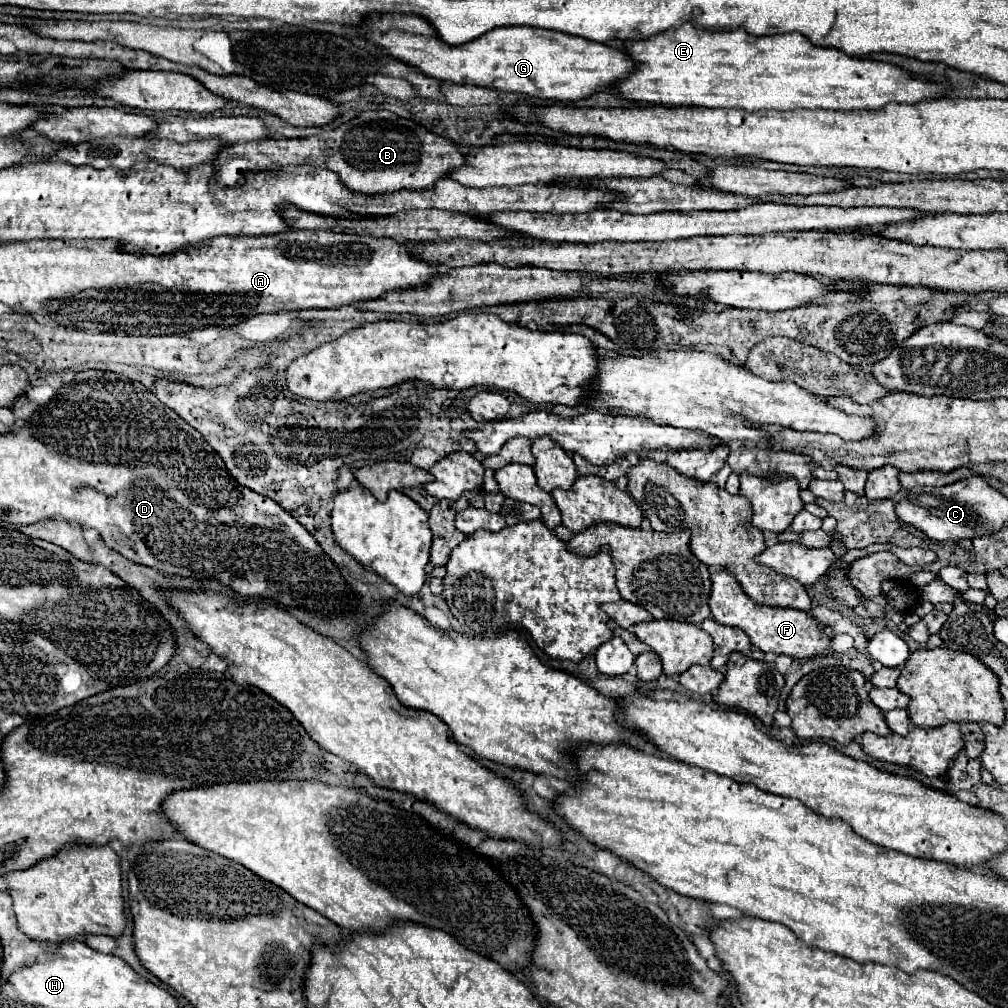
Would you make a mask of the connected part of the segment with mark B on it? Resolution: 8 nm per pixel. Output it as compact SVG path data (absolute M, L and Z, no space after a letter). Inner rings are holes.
M388 110L362 112L338 126L338 134L262 140L258 144L230 144L214 160L220 184L238 184L246 172L280 170L284 166L300 166L304 160L314 160L316 166L338 172L342 184L354 192L384 194L406 190L430 190L440 178L448 178L454 168L466 164L466 154L460 144L436 136L424 126L406 120Z

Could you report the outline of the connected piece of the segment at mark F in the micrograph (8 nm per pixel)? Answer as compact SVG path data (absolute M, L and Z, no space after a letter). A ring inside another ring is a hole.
M726 570L712 572L712 592L710 592L710 610L718 624L736 626L750 636L750 642L760 648L762 652L774 652L776 656L786 654L792 658L816 658L830 654L832 636L826 628L804 610L790 610L790 608L772 608L752 602L734 580L734 576Z

